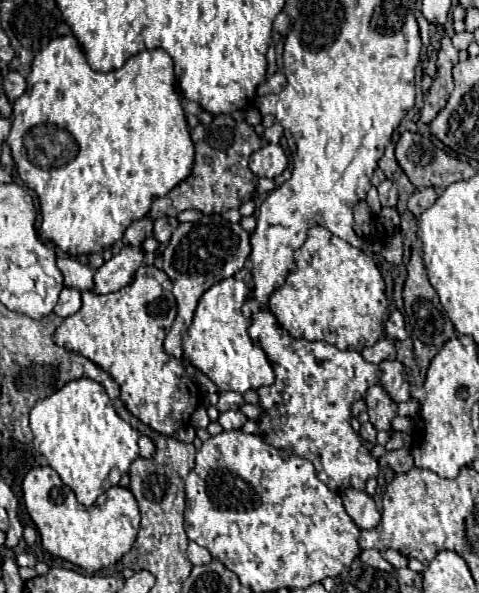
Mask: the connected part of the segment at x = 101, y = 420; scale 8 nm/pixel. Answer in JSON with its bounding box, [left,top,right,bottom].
[31,378,139,506]

